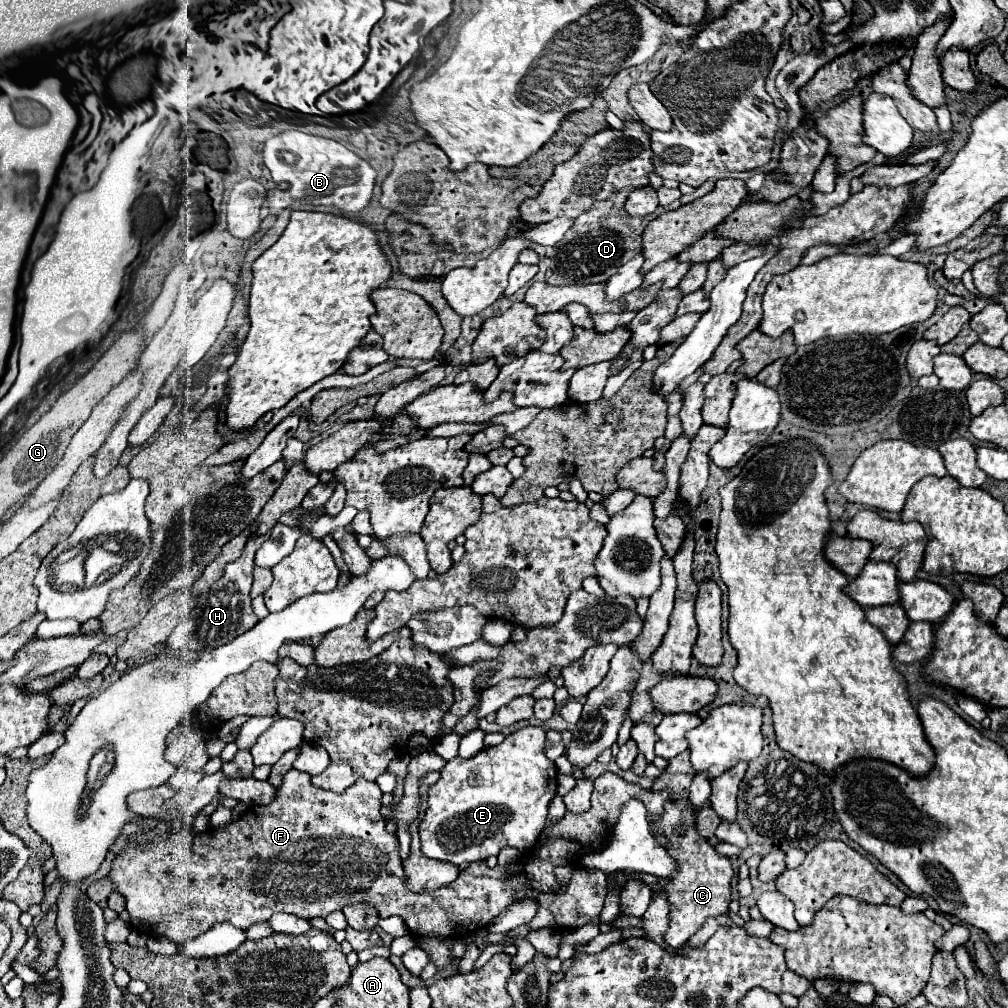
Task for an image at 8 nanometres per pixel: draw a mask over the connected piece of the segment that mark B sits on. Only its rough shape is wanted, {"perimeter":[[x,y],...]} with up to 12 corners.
{"perimeter":[[266,140],[270,214],[318,204],[356,214],[374,168],[336,140]]}

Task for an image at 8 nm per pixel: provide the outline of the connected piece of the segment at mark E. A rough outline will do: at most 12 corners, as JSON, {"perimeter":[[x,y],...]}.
{"perimeter":[[546,732],[452,758],[422,852],[456,866],[530,850],[556,796]]}

